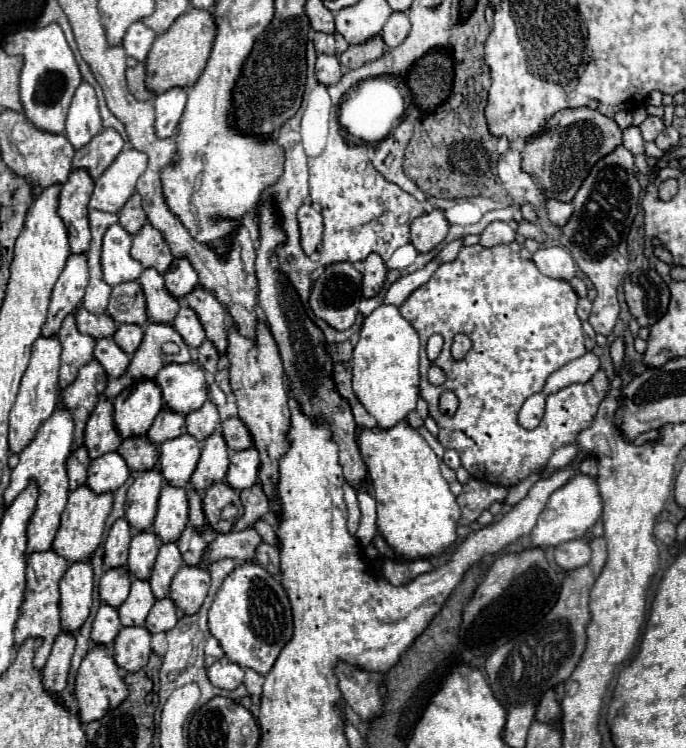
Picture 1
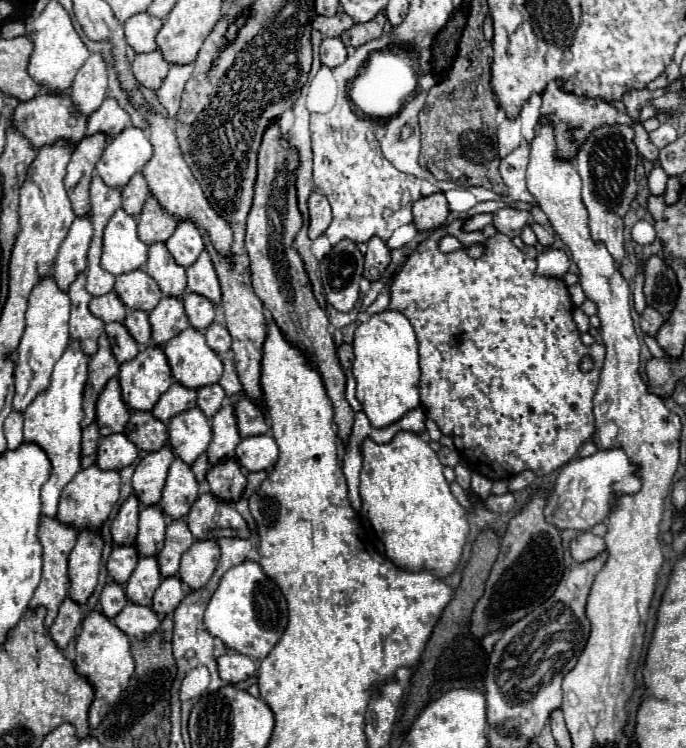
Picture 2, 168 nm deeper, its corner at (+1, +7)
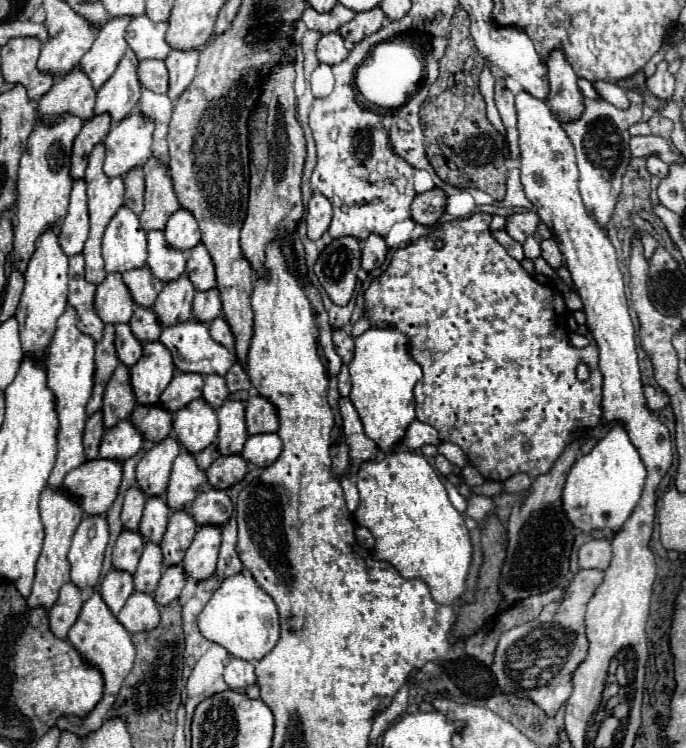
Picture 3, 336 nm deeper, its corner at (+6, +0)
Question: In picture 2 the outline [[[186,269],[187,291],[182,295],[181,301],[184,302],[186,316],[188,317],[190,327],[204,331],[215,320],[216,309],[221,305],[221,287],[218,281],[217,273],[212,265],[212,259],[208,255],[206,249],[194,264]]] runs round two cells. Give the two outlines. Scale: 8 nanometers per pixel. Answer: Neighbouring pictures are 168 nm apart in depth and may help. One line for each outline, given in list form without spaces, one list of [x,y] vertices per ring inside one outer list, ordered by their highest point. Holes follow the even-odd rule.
[[[206,249],[186,269],[187,291],[205,296],[215,307],[221,305],[221,287],[212,259]]]
[[[185,291],[185,294],[181,297],[181,301],[184,302],[186,316],[191,328],[202,332],[215,320],[217,307],[210,300],[207,300],[205,296]]]

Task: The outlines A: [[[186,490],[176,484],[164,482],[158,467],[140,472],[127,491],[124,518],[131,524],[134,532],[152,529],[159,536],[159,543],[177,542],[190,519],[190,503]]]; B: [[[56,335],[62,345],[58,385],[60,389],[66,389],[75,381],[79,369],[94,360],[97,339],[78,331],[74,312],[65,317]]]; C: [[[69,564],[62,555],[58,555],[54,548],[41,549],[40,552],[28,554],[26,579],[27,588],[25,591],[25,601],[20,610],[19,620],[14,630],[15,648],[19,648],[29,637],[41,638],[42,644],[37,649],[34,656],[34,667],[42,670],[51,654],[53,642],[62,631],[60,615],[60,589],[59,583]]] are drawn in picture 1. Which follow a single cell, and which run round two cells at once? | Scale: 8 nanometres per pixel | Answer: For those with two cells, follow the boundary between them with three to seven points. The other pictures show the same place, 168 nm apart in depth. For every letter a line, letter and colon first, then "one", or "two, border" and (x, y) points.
A: two, border (164, 482), (158, 495), (156, 512), (151, 528)
B: one
C: one

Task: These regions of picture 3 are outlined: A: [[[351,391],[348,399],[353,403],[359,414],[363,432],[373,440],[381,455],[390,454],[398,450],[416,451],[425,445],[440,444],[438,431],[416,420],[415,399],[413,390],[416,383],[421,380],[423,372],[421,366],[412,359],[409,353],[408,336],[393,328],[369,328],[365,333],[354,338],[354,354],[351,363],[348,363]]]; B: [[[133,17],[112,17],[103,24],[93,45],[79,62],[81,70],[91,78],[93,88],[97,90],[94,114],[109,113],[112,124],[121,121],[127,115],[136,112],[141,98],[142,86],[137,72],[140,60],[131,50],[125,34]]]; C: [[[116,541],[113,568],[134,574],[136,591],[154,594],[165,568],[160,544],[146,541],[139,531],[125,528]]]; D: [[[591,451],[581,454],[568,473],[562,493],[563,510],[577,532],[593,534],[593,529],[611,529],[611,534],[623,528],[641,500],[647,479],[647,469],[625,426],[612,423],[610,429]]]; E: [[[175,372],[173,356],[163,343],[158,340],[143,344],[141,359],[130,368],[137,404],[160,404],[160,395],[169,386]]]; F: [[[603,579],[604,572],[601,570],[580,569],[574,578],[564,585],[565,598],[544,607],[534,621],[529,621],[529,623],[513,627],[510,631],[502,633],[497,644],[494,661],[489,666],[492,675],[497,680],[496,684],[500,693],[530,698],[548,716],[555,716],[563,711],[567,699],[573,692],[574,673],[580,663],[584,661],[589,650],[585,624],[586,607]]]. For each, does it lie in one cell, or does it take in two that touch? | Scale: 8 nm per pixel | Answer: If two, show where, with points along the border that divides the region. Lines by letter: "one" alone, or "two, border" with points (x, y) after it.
A: two, border (415, 420), (406, 428), (404, 437), (397, 444), (397, 448)
B: two, border (130, 48), (124, 53), (113, 72), (98, 90)
C: two, border (146, 541), (139, 557), (134, 573)
D: one
E: one
F: one

